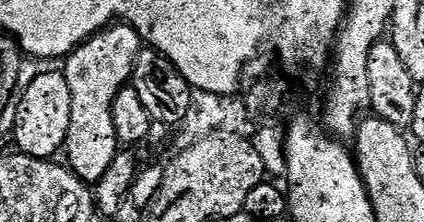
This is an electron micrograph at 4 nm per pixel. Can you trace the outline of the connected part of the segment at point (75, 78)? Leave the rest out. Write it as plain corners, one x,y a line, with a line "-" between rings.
112,23
105,29
99,30
87,41
82,41
72,53
65,58
65,76
69,83
69,95
73,99
73,107
69,115
69,135
65,146
66,164
72,173
84,183
98,183
109,171
109,163
113,163
115,154
120,152
121,146
117,139
117,131
113,131
113,99
117,99
120,91
128,88
133,67
140,49
145,42
136,29
126,23

